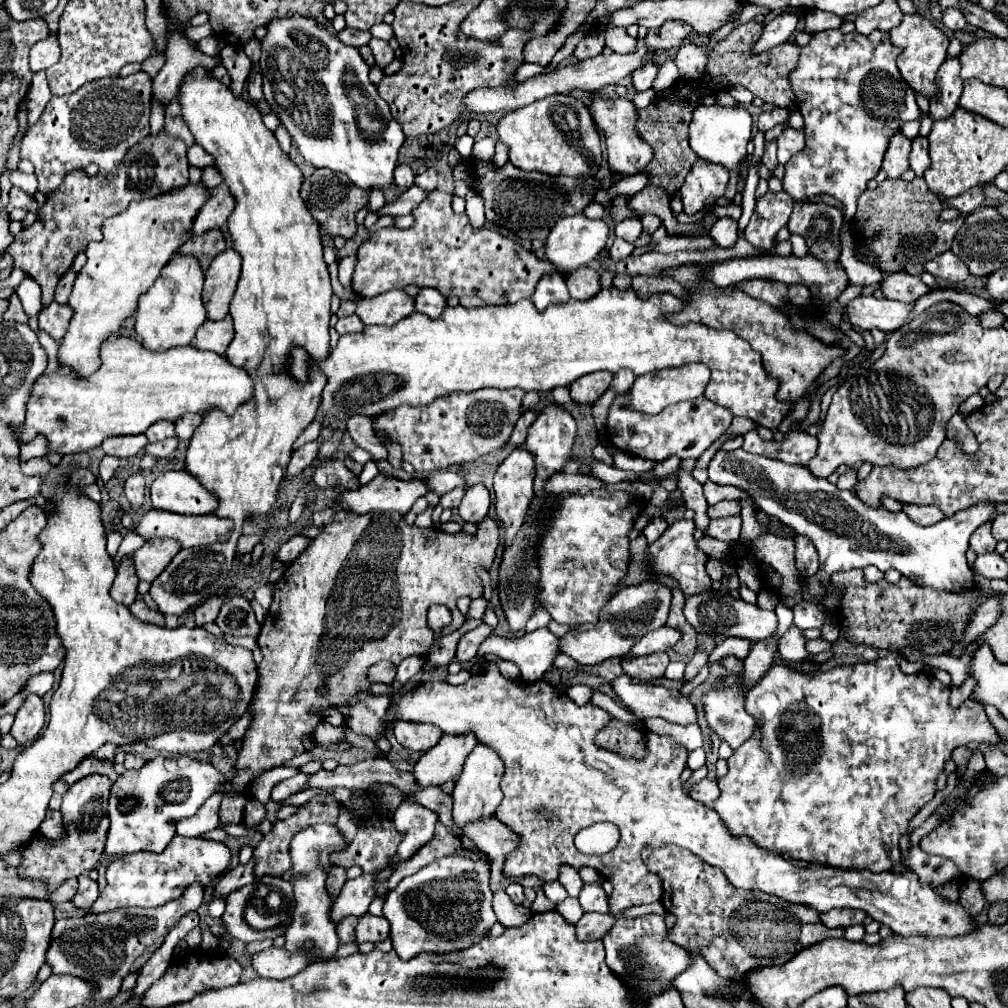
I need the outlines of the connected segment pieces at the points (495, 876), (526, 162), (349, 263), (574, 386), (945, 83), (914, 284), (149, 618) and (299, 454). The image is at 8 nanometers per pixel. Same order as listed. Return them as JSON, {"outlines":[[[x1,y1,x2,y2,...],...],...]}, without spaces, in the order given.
{"outlines":[[[496,818,468,824,464,828,464,834,476,844,478,850,488,852,492,860,492,878,490,878,492,892,504,890,512,880,508,880,508,876,504,876,500,868,504,868,504,860,508,858,508,852,516,848,516,840,520,840,520,836,516,836,510,828,504,828,504,824,500,824,500,820]],[[552,94,548,98,528,104,524,108,508,112,506,116,502,116,498,120,496,130,498,130,498,140,508,146,510,162,522,170,538,170,538,172,544,172,550,176,580,178,580,176,594,176,602,164,602,142,600,142,596,124,592,120,592,114,590,114,588,106,574,96]],[[356,254,342,258,338,263,338,276,341,284,348,289,352,288,352,275,356,265]],[[594,372,574,380,570,384,570,396,576,404,594,404,610,386,612,374,610,372]],[[946,58,936,76,938,92,930,98,930,116,934,120,946,120,958,108,962,78,960,78,960,62,958,58]],[[896,272,892,276,886,276,880,284,880,290,890,300,910,302,914,304,920,296,924,296,930,288,916,276,910,276,908,272]],[[136,600,134,604,132,604,132,608,130,608,130,612,140,620,140,622,148,622,148,624,156,624,156,626,164,626,164,616,160,614,160,612,154,612,154,610,150,610,146,604,144,604,144,600]],[[314,440,314,442,308,442,308,444,304,444,302,448,294,450,292,460,290,460,288,468,286,468,288,480,294,480,300,472,304,472,306,468,312,466,312,462,316,460,316,452,318,452,318,448,320,448,320,444,318,444,318,440]]]}

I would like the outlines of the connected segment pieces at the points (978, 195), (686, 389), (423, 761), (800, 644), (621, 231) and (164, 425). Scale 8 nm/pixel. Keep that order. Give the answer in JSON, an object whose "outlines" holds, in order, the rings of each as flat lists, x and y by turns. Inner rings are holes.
{"outlines":[[[980,184,976,188,970,188,968,192,956,196,956,198,946,200,946,204,958,208,962,214,970,214,970,212,982,208,984,206,984,184]],[[684,364,680,368,664,368,664,372,648,372,634,380,632,390,628,394,630,406,636,412,658,414,670,404,676,404,682,400,694,400,702,396,708,380,710,380,710,370,704,364]],[[442,734,436,746,426,750,422,758,414,764,414,784,418,788,440,786,448,780,456,780,460,776,460,768,468,758,468,752,478,744,474,734,464,736,448,736]],[[792,624,792,628,788,630,788,634,784,634,780,638,778,644,778,652,784,660,792,660,792,662,800,662,806,658,806,650,804,650,804,634,798,626]],[[626,218,616,226,616,236,624,238,626,242,634,242,640,236,640,232,642,232,640,218]],[[160,420,156,424,152,424,146,432,148,436,148,442,160,442,160,440,166,440,170,436,176,436,176,430,174,430,174,422,168,422,168,420]]]}

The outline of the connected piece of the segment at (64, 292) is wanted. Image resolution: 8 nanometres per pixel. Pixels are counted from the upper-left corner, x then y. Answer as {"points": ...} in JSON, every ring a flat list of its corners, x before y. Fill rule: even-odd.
{"points":[[70,268,58,282,58,288,55,290,54,300,59,304,66,304,72,292,72,280,76,278,76,272]]}

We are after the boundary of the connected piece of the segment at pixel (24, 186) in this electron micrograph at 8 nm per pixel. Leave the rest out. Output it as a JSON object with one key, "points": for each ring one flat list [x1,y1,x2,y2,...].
{"points":[[16,169,11,175,11,183,31,195,37,191,38,181,35,174,25,174]]}

